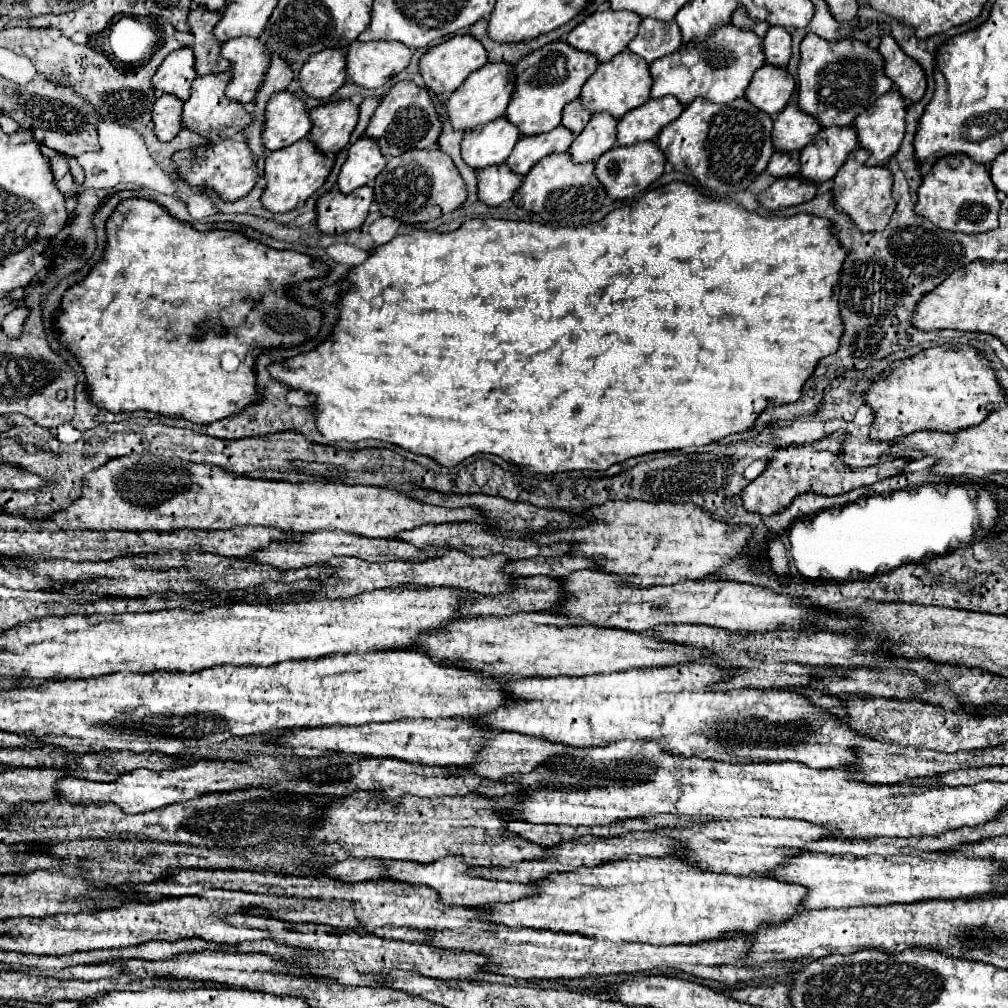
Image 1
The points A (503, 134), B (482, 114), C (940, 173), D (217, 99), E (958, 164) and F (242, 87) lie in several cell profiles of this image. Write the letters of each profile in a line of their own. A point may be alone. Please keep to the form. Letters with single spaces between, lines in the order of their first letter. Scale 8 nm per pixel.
A
B
C E
D
F

